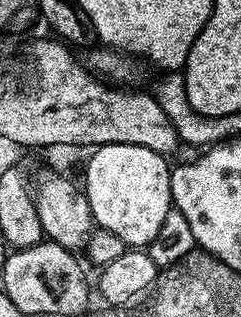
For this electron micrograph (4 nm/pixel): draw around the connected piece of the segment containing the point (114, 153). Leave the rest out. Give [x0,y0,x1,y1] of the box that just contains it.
[84,145,172,249]

